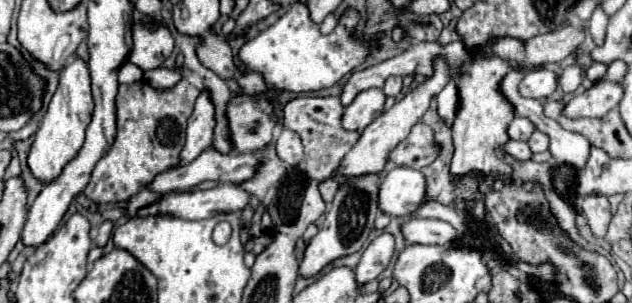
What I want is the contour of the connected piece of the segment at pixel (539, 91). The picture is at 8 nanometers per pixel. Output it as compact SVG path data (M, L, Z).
M541 69L541 71L529 71L521 83L519 83L519 93L531 99L547 99L553 95L557 87L557 75L549 69Z

